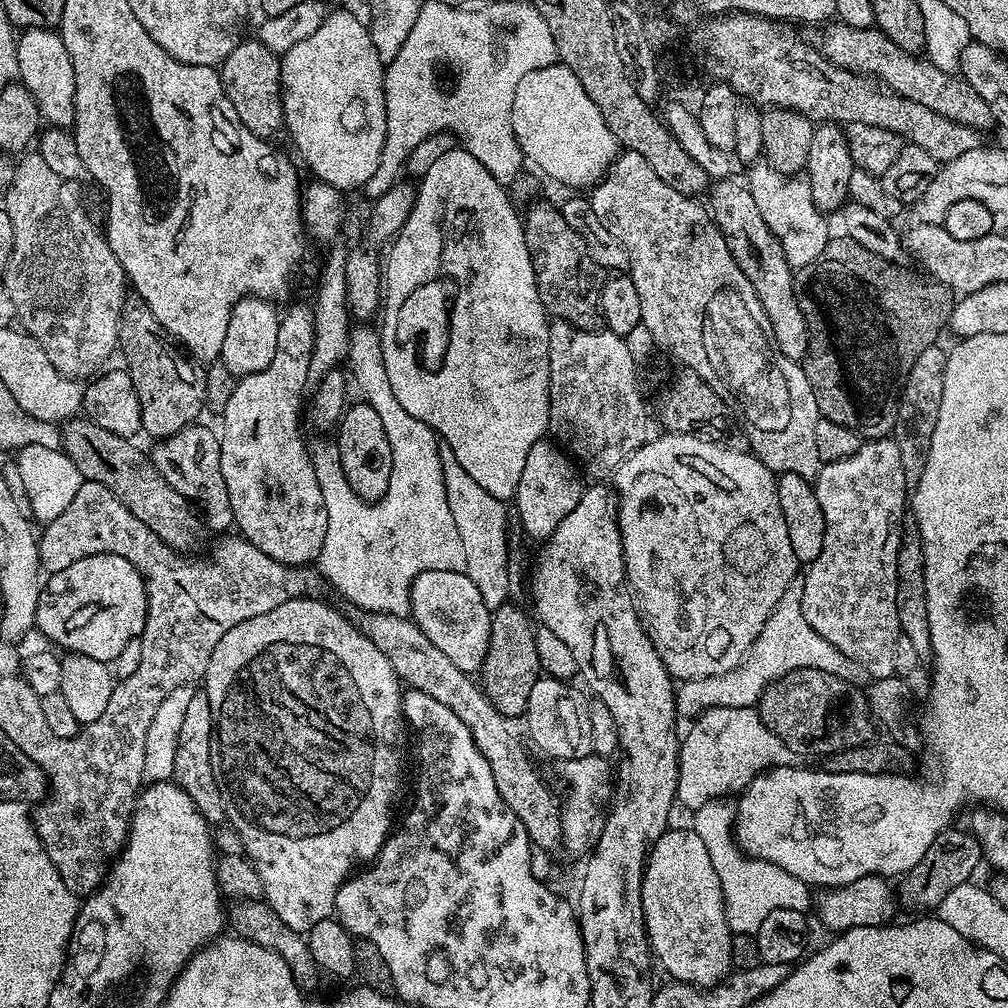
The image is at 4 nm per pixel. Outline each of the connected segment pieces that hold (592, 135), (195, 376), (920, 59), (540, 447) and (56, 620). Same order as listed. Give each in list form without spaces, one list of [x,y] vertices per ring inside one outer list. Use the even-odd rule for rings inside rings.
[[[559,62],[542,70],[524,72],[522,82],[518,82],[518,90],[514,90],[512,125],[516,141],[520,144],[520,150],[524,153],[527,163],[537,164],[550,179],[572,188],[568,190],[588,190],[599,184],[618,155],[614,134],[610,132],[610,126],[606,126],[598,106],[590,102],[590,94],[582,90],[582,82],[578,82],[574,70]]]
[[[135,294],[125,297],[122,314],[119,316],[120,354],[127,364],[141,410],[141,429],[151,439],[164,439],[178,430],[189,427],[199,418],[206,406],[205,376],[203,369],[196,365],[172,340],[150,306]]]
[[[832,22],[824,30],[818,51],[830,63],[851,72],[859,72],[861,76],[879,82],[889,93],[910,98],[910,102],[919,102],[921,106],[934,110],[934,114],[942,114],[942,118],[950,118],[962,126],[977,130],[993,127],[990,106],[982,102],[982,94],[978,94],[974,86],[967,84],[959,75],[938,70],[938,66],[934,66],[923,55],[902,50],[902,46],[894,46],[894,42],[890,42],[888,35],[880,28],[851,28]]]
[[[545,438],[534,444],[526,456],[525,469],[514,497],[518,516],[530,537],[540,542],[552,536],[563,518],[578,506],[586,487],[580,476],[582,474],[575,461],[555,441]]]
[[[94,554],[47,577],[36,607],[35,627],[48,640],[57,640],[65,653],[115,662],[126,642],[144,629],[148,595],[144,579],[118,554]]]

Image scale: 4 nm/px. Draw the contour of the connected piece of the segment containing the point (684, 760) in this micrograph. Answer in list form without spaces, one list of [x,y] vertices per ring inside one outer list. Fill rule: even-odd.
[[[718,706],[706,710],[689,724],[692,725],[688,733],[683,733],[680,742],[680,769],[676,787],[676,804],[679,807],[698,809],[706,802],[723,797],[724,788],[733,794],[739,793],[742,788],[740,776],[750,781],[770,768],[794,768],[801,763],[801,753],[790,750],[790,746],[786,746],[786,742],[782,742],[782,738],[770,730],[755,707]],[[724,739],[736,739],[736,764],[732,764],[732,744]]]

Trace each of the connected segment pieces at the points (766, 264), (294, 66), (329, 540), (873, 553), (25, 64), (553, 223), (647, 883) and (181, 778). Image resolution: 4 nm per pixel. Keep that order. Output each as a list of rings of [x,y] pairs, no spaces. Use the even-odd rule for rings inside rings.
[[[717,179],[707,189],[706,207],[712,221],[720,227],[720,233],[726,238],[726,246],[734,262],[738,262],[742,274],[750,278],[758,294],[758,302],[762,302],[762,310],[766,310],[766,318],[770,318],[772,339],[776,342],[776,348],[782,350],[786,358],[803,361],[808,349],[808,327],[796,297],[794,269],[788,263],[778,238],[774,238],[770,226],[766,226],[762,219],[762,210],[758,210],[758,202],[754,202],[754,194],[750,194],[747,183],[740,181],[739,184],[732,179]]]
[[[329,11],[328,16],[310,38],[302,38],[298,46],[290,46],[283,55],[280,56],[280,82],[284,94],[284,128],[286,136],[292,139],[292,144],[296,147],[295,155],[304,159],[304,164],[313,172],[315,179],[321,184],[329,184],[341,190],[347,188],[363,189],[370,178],[374,178],[374,170],[378,170],[378,162],[382,158],[382,148],[386,142],[386,98],[384,97],[384,70],[386,65],[379,60],[378,50],[375,49],[374,42],[371,41],[369,25],[352,12]]]
[[[358,326],[351,331],[346,368],[348,366],[351,381],[353,378],[364,392],[365,401],[374,406],[385,427],[391,452],[390,479],[383,498],[369,502],[354,494],[350,482],[346,482],[340,460],[328,460],[328,456],[311,456],[318,486],[322,486],[322,502],[326,502],[326,538],[322,542],[318,568],[327,583],[329,580],[342,595],[365,608],[365,613],[384,612],[387,616],[404,616],[408,590],[414,578],[426,570],[463,572],[466,553],[462,547],[462,538],[458,535],[458,526],[454,526],[454,517],[450,514],[450,502],[446,502],[439,437],[421,419],[402,409],[386,376],[379,333],[373,327],[368,327]]]
[[[885,438],[883,440],[870,440],[861,443],[858,454],[850,454],[850,458],[842,458],[838,462],[830,462],[821,467],[819,474],[814,481],[814,487],[818,494],[818,506],[822,506],[822,514],[826,518],[826,538],[822,538],[822,554],[813,564],[807,565],[803,573],[804,589],[802,590],[802,614],[806,614],[806,622],[814,626],[830,646],[838,649],[847,660],[860,665],[861,669],[872,680],[881,680],[887,676],[893,675],[896,669],[896,643],[901,643],[902,633],[900,623],[898,622],[898,550],[900,543],[904,541],[906,525],[904,525],[904,512],[910,508],[910,489],[906,486],[906,474],[902,474],[902,454],[898,454],[898,446],[895,439]]]
[[[26,28],[16,42],[19,83],[28,88],[40,107],[40,115],[51,127],[71,129],[76,122],[74,106],[74,66],[59,31],[50,28]]]
[[[540,200],[537,204],[532,204],[522,216],[524,222],[524,233],[526,234],[526,250],[530,250],[532,255],[532,265],[534,266],[534,278],[538,282],[538,298],[542,298],[542,306],[549,317],[557,321],[574,326],[578,330],[590,330],[598,332],[604,328],[604,316],[600,313],[600,295],[605,277],[602,270],[590,258],[590,250],[586,250],[586,242],[582,242],[582,234],[566,222],[563,211],[546,201]]]
[[[669,827],[648,852],[642,878],[642,914],[655,963],[661,964],[673,981],[714,988],[733,971],[730,942],[734,934],[728,929],[724,884],[718,882],[706,842],[691,827]]]
[[[193,691],[190,703],[186,705],[186,715],[182,721],[182,730],[178,734],[178,750],[174,750],[174,783],[186,794],[209,825],[220,826],[225,823],[224,799],[214,774],[212,765],[212,711],[210,698],[204,691]]]

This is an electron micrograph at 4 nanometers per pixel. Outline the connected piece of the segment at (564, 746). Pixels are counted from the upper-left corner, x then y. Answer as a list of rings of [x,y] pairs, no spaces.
[[[542,676],[530,690],[524,722],[531,740],[548,756],[558,762],[593,755],[589,697],[574,688],[569,681]]]

